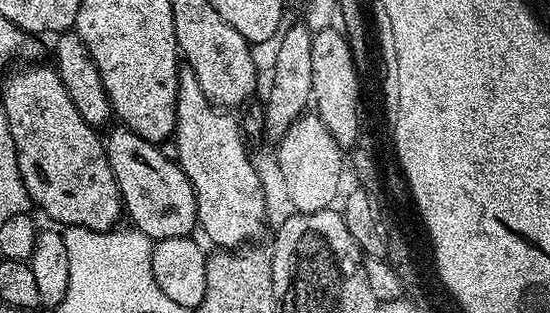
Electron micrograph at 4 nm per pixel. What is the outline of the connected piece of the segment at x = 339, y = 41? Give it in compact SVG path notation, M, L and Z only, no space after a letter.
M341 28L317 30L312 36L312 98L313 112L328 127L332 139L343 147L359 144L358 137L358 73L346 34Z

